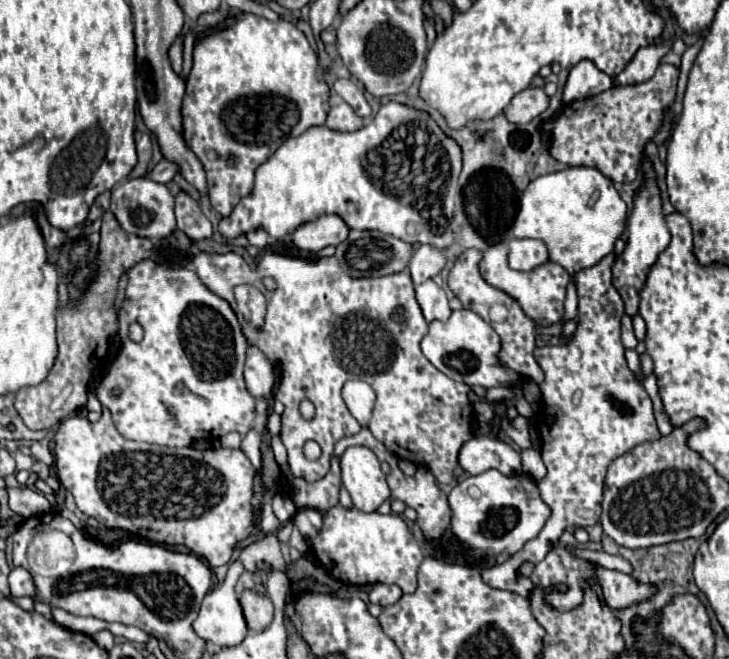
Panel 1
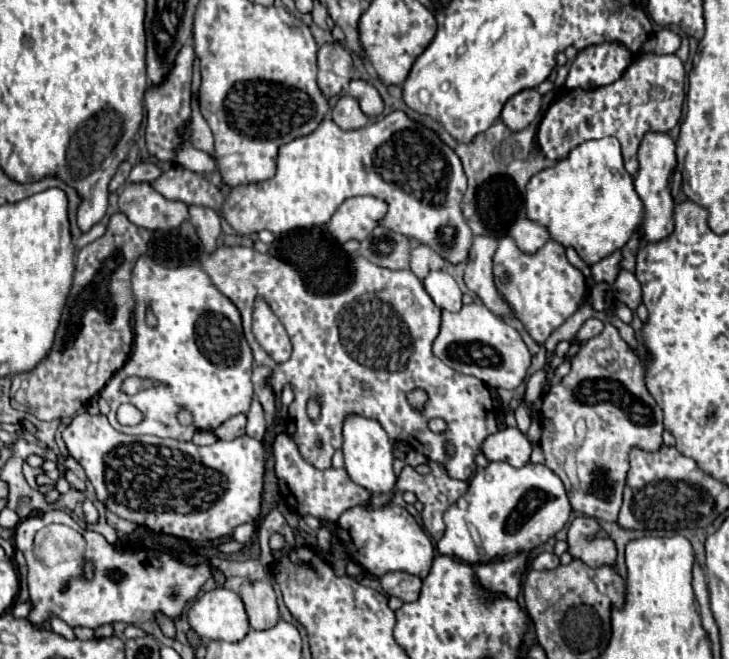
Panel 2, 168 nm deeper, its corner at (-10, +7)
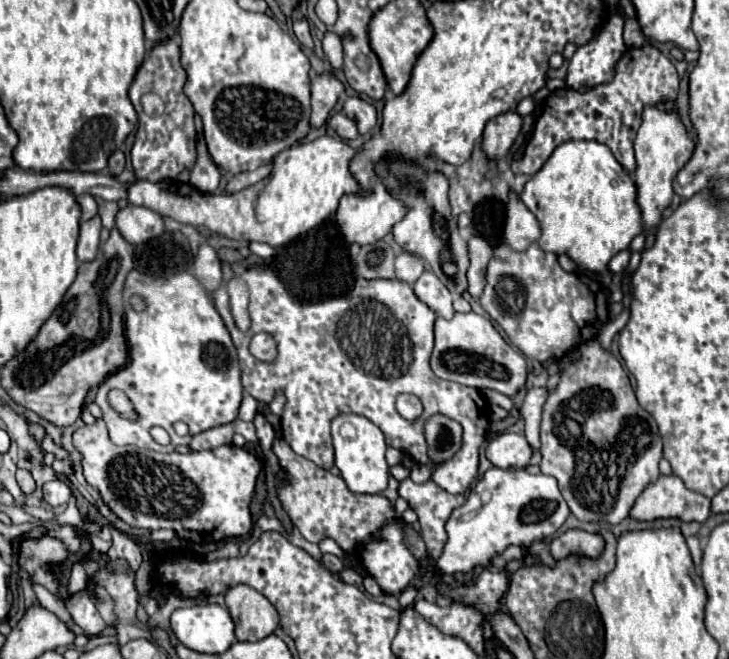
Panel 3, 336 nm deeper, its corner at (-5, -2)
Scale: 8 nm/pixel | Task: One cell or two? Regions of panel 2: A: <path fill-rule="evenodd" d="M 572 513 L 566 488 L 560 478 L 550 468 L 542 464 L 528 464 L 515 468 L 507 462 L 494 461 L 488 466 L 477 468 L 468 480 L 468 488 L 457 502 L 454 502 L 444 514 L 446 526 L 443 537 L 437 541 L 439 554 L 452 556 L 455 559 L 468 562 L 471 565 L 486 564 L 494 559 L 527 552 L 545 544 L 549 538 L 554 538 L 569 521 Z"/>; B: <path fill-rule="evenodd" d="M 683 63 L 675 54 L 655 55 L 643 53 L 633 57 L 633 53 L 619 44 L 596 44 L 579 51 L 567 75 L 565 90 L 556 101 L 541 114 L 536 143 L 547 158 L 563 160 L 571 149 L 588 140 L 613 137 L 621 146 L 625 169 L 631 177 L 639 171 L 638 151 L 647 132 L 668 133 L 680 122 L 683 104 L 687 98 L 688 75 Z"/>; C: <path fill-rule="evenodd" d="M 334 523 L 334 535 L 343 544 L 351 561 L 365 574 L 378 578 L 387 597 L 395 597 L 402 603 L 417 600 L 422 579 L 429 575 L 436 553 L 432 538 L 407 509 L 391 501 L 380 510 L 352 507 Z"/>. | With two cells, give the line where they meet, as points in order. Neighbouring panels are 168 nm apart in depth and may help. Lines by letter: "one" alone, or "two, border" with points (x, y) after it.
A: one
B: two, border (633, 57), (622, 74), (611, 83), (595, 89), (576, 88), (565, 90)
C: two, border (378, 578), (387, 571), (393, 570), (406, 571), (422, 578)

